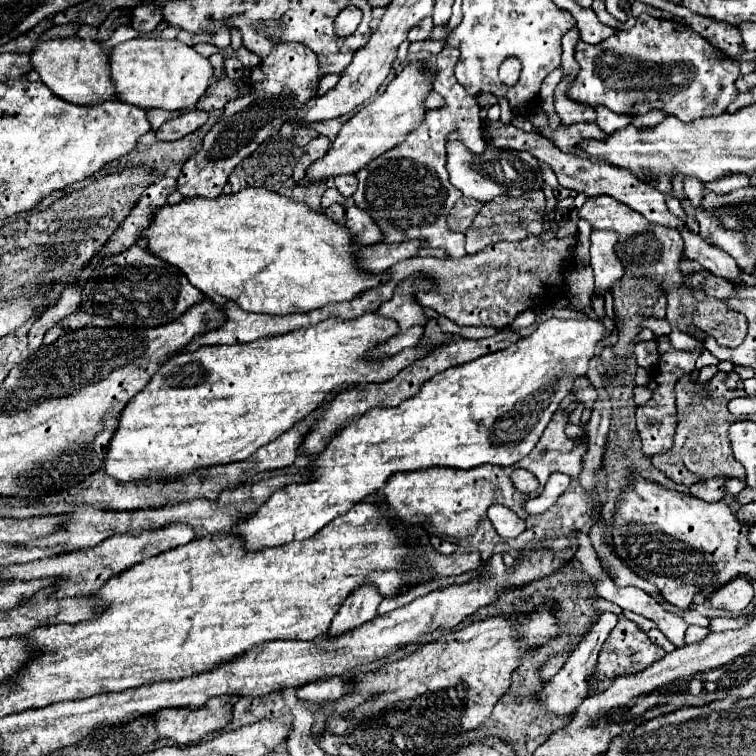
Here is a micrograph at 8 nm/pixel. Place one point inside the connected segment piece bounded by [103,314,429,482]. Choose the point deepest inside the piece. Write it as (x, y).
(217, 405)

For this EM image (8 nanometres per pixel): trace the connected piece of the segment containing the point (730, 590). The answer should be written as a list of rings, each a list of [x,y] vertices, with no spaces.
[[[737,576],[737,580],[729,580],[729,584],[723,584],[719,590],[715,590],[709,596],[709,602],[715,608],[723,610],[743,610],[753,600],[753,588],[751,582],[745,576]]]

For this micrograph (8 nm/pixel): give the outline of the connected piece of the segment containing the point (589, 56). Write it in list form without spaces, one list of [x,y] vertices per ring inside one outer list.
[[[641,14],[637,24],[631,30],[617,32],[599,44],[587,44],[583,40],[577,42],[575,52],[581,52],[581,70],[567,96],[575,102],[591,104],[591,106],[607,106],[619,114],[645,114],[653,108],[663,110],[669,116],[677,116],[683,122],[693,122],[701,116],[719,116],[727,112],[727,106],[737,98],[739,90],[735,80],[739,76],[739,64],[725,56],[721,50],[713,48],[703,36],[699,36],[691,26],[667,20],[667,18],[653,18],[649,14]]]

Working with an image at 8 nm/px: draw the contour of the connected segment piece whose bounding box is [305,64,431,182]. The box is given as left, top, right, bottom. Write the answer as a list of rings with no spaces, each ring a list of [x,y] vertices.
[[[421,64],[405,66],[393,78],[393,82],[387,86],[383,94],[379,94],[371,104],[367,104],[349,122],[341,126],[341,132],[333,140],[329,152],[307,168],[305,182],[325,182],[341,174],[355,174],[365,164],[369,164],[383,152],[391,150],[397,142],[403,140],[407,132],[411,132],[413,128],[417,128],[417,124],[421,124],[423,114],[427,110],[423,102],[429,90],[431,90],[431,80],[421,72]]]

